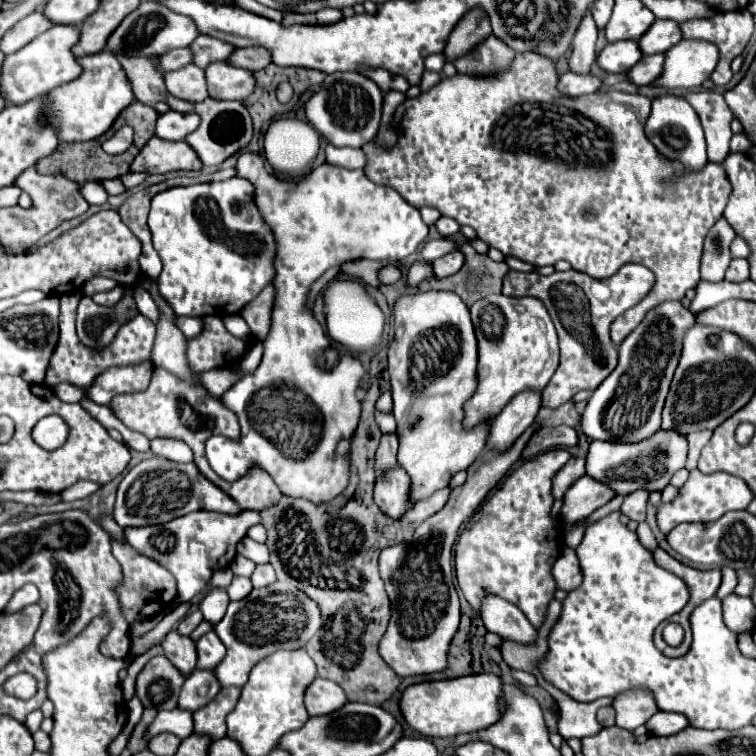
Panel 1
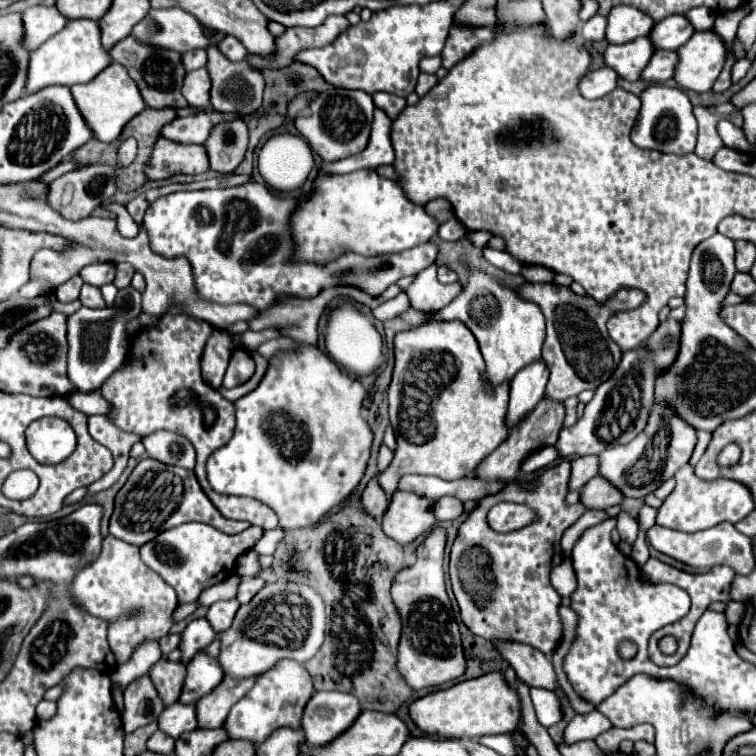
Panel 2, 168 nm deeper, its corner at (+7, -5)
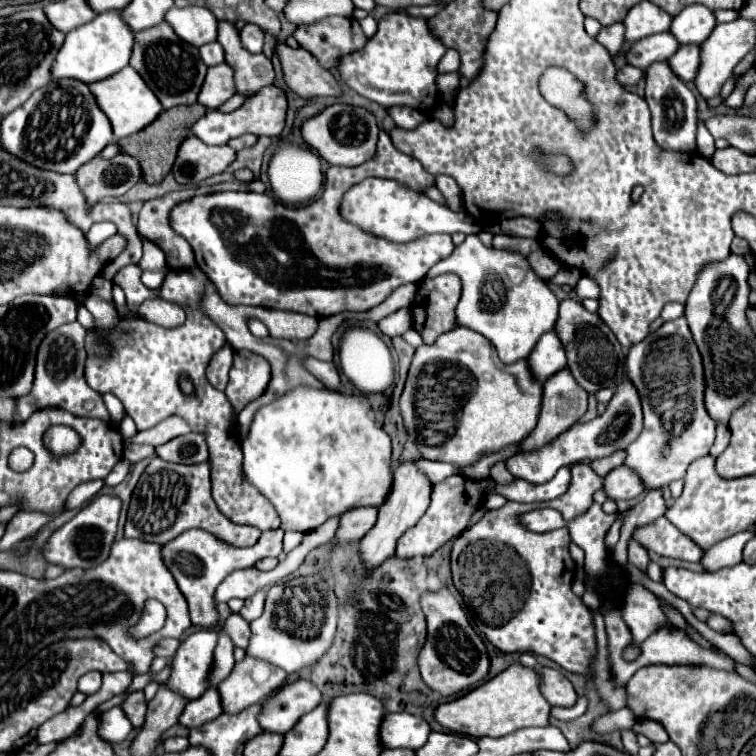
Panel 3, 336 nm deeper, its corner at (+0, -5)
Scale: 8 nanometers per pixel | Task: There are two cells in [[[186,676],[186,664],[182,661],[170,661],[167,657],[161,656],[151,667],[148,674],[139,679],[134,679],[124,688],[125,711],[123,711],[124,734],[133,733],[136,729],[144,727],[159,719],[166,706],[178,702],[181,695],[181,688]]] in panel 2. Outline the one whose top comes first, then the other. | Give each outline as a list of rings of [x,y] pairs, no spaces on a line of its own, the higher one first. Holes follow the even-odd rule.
[[[161,656],[148,672],[162,702],[168,706],[178,702],[186,676],[186,664],[182,661],[170,661]]]
[[[148,674],[139,677],[139,679],[134,679],[124,690],[124,734],[133,733],[144,725],[158,721],[166,705],[162,702]]]

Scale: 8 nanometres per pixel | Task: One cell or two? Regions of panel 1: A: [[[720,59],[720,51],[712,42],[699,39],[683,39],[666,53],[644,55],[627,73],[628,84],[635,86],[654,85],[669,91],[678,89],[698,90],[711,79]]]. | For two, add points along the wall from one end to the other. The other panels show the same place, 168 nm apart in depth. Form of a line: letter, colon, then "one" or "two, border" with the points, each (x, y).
A: two, border (665, 53), (662, 73), (653, 84)

